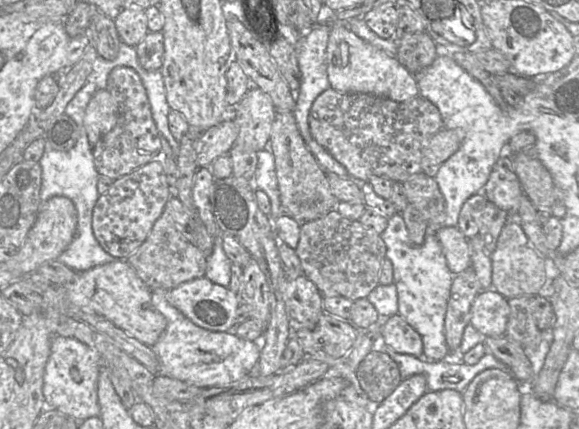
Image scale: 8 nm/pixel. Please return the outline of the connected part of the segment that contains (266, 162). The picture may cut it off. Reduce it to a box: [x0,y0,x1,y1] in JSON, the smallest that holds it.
[249,143,283,220]

